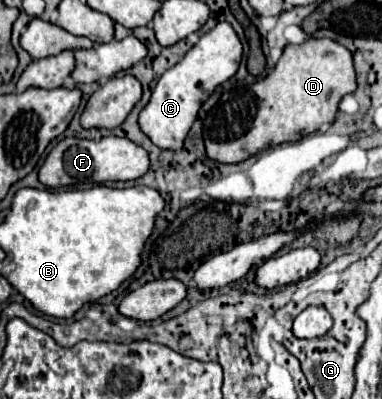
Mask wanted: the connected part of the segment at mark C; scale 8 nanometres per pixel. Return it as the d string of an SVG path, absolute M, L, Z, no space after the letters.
M226 21L218 23L212 31L204 33L174 67L170 67L156 83L150 103L142 109L138 117L138 125L144 135L150 137L150 141L168 151L182 151L184 139L196 121L196 115L202 107L202 103L212 95L212 91L228 81L232 75L236 75L238 65L242 59L242 43L234 31L234 27Z

